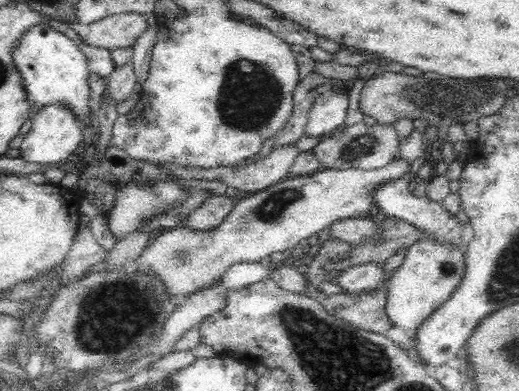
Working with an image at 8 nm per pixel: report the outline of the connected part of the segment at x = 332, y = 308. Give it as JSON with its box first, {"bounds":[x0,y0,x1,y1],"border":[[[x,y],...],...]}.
{"bounds":[320,291,391,335],"border":[[[380,291],[366,296],[348,296],[337,294],[325,297],[320,306],[326,314],[364,331],[386,335],[391,328],[387,315],[384,314],[387,293]]]}

